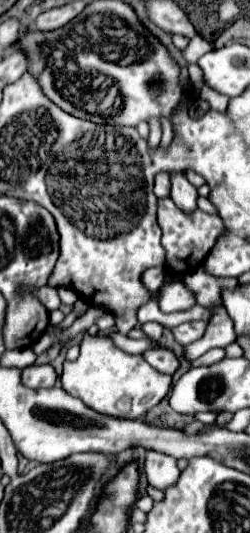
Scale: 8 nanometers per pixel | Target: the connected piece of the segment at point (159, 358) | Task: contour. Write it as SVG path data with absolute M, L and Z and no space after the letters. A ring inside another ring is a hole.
M151 349L147 353L143 353L145 361L155 367L157 371L161 373L167 373L167 375L173 375L177 369L179 369L179 359L173 351L167 351L167 349Z

